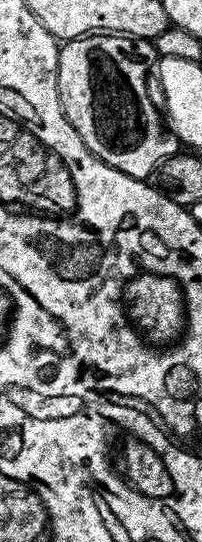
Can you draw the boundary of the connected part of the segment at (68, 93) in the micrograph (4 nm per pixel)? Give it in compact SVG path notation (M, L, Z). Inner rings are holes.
M97 33L67 40L58 61L60 104L78 137L106 165L142 180L155 176L158 164L178 151L176 136L166 133L161 112L156 112L148 92L152 63L146 57L155 51L147 40Z

